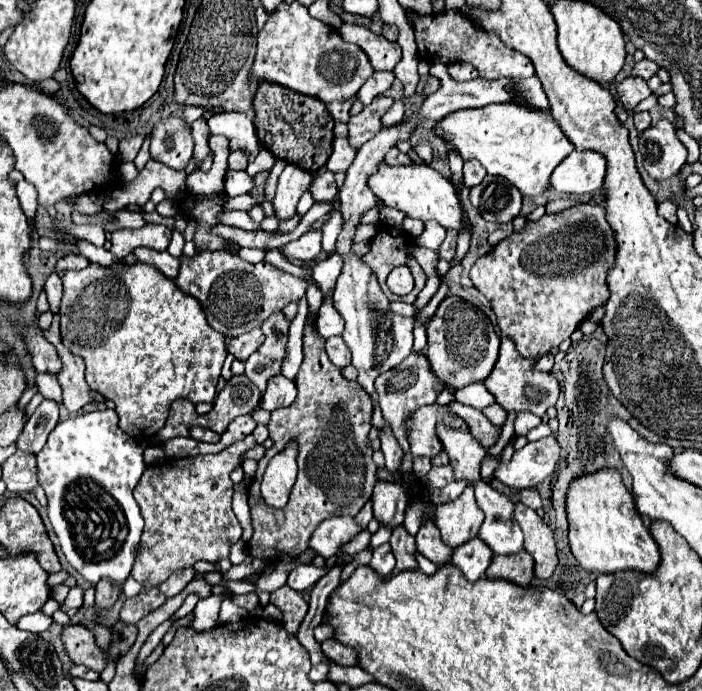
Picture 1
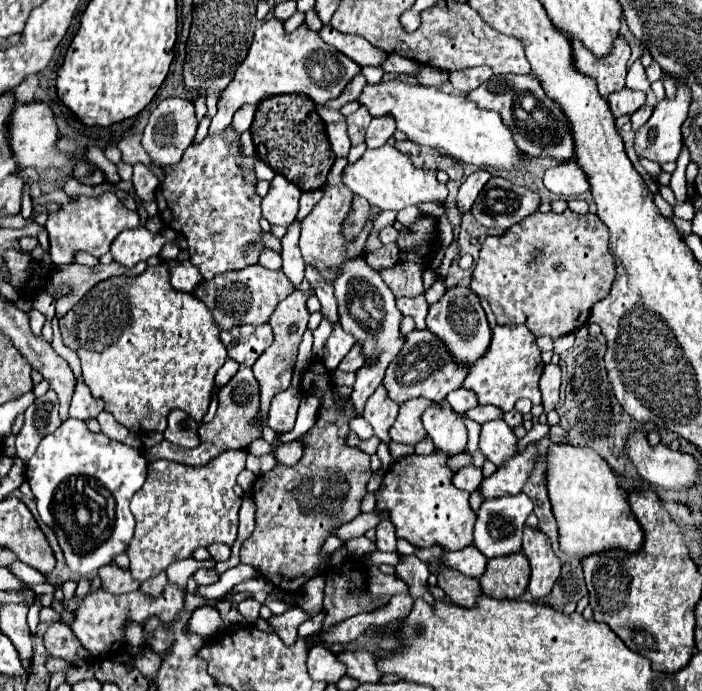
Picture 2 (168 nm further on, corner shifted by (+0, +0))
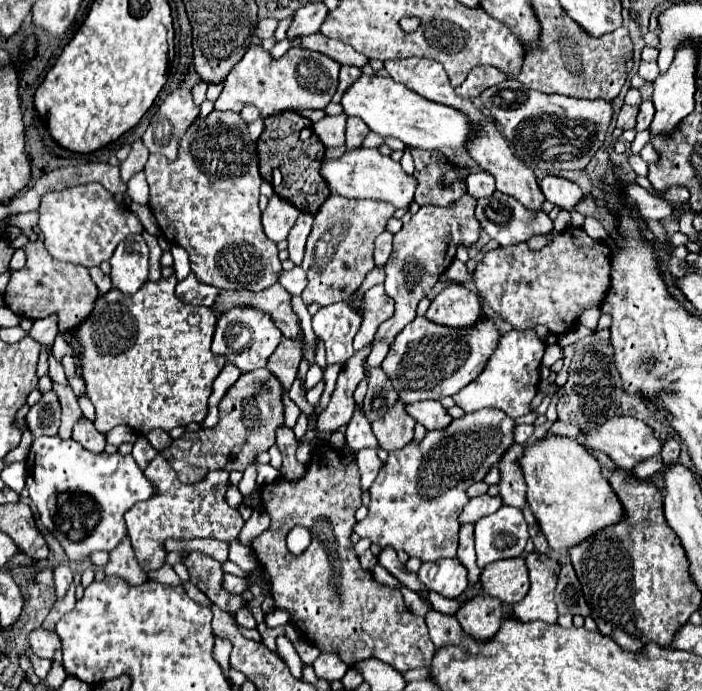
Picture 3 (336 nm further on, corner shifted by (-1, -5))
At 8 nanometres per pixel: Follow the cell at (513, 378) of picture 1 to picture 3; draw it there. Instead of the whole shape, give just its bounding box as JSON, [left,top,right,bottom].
[454,331,544,419]

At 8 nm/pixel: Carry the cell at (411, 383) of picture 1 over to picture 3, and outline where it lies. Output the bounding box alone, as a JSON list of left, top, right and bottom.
[382,317,500,403]

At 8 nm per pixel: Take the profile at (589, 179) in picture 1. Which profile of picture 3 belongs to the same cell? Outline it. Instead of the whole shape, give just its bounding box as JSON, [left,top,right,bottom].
[540,177,584,211]

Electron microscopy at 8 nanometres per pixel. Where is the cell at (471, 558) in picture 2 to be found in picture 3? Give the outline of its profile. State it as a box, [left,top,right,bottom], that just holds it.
[418,559,468,599]

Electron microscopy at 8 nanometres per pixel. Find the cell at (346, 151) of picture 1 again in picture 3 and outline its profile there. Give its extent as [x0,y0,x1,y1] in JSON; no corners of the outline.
[312,115,346,149]

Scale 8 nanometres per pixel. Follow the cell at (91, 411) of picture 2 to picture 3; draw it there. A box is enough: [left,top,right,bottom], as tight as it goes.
[72,417,106,453]

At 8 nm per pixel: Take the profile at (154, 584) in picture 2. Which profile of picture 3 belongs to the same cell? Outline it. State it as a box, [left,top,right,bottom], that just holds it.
[148,565,182,583]

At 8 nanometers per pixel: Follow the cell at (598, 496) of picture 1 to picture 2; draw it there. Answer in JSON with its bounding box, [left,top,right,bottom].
[545,444,643,558]

